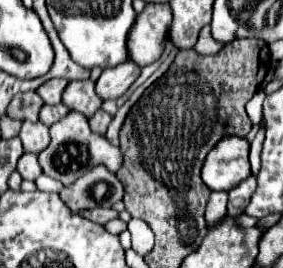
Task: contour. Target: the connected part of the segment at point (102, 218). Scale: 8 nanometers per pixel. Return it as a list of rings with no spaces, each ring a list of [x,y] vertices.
[[[96,207],[94,211],[78,211],[80,217],[86,217],[86,219],[92,219],[96,223],[106,223],[114,217],[118,217],[118,213],[114,209],[102,209],[102,207]]]

